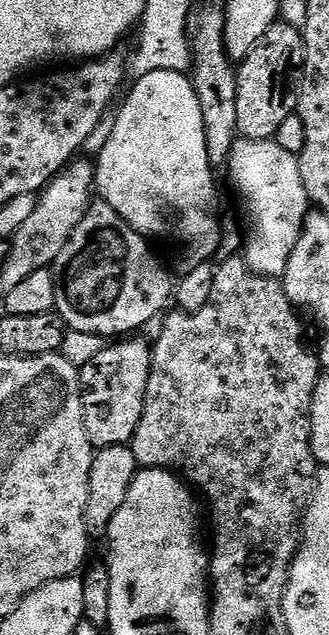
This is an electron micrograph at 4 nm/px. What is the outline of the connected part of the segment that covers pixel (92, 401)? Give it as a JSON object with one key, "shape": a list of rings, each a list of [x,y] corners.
{"shape":[[[124,338],[109,343],[91,362],[80,368],[80,387],[84,389],[84,425],[93,449],[128,444],[142,418],[146,386],[152,373],[152,348],[140,338]]]}

